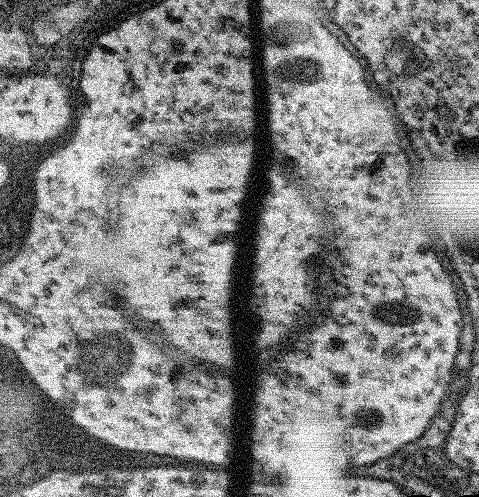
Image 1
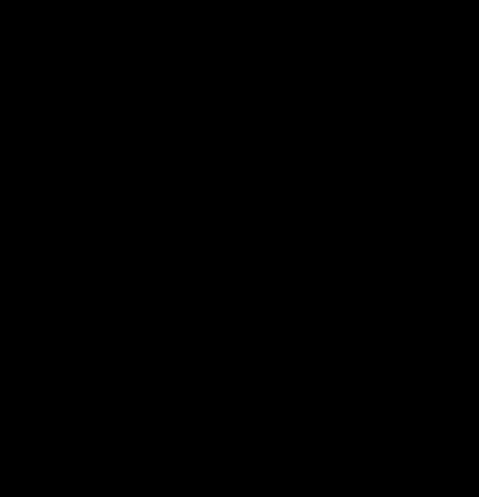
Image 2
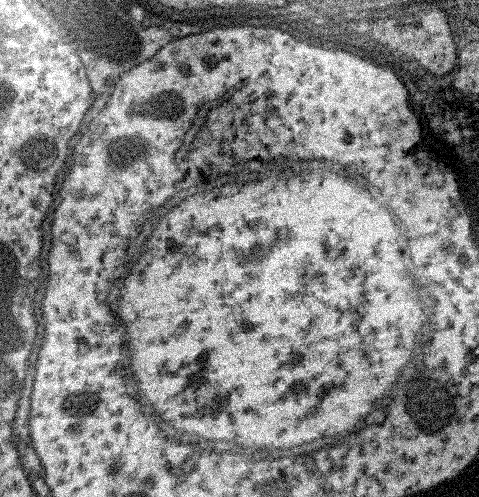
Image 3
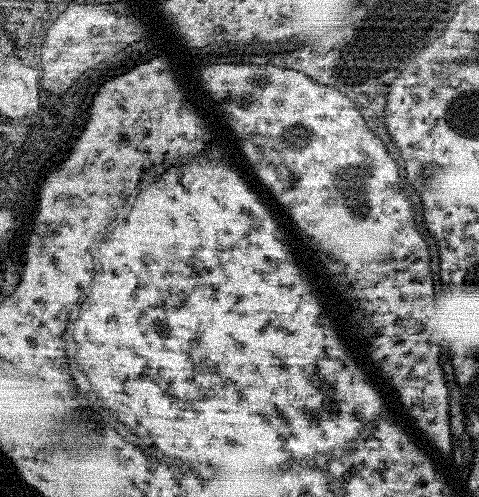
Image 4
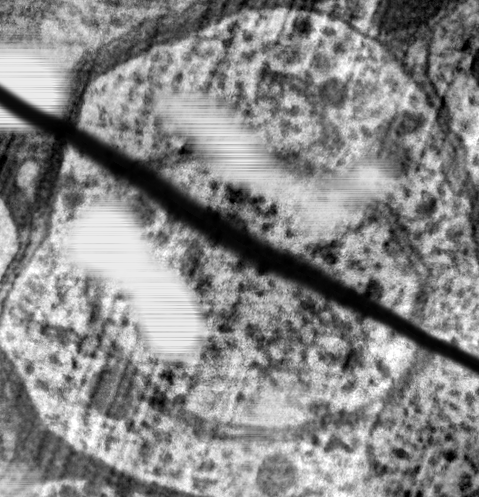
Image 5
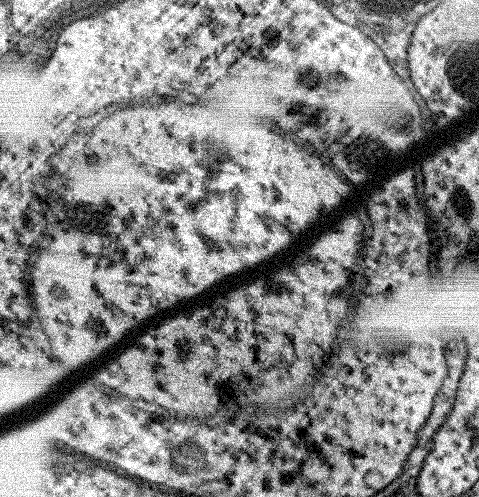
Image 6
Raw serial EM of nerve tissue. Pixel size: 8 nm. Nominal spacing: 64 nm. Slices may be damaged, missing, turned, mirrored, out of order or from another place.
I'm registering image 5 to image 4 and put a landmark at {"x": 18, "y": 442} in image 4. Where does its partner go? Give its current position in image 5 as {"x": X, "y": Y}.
{"x": 51, "y": 395}

